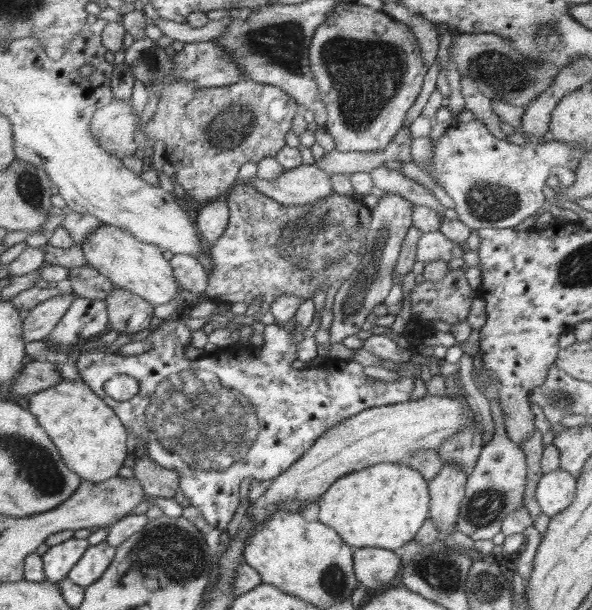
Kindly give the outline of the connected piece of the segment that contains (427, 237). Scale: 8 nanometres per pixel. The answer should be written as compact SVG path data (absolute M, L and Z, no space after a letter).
M439 230L422 233L416 249L416 260L424 263L434 260L448 263L452 258L461 258L462 255L461 246L449 240Z

